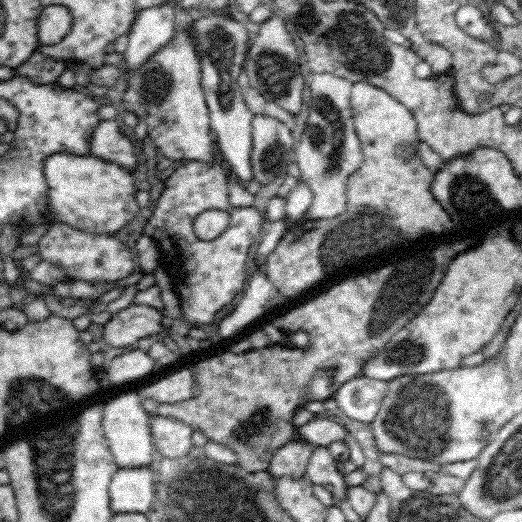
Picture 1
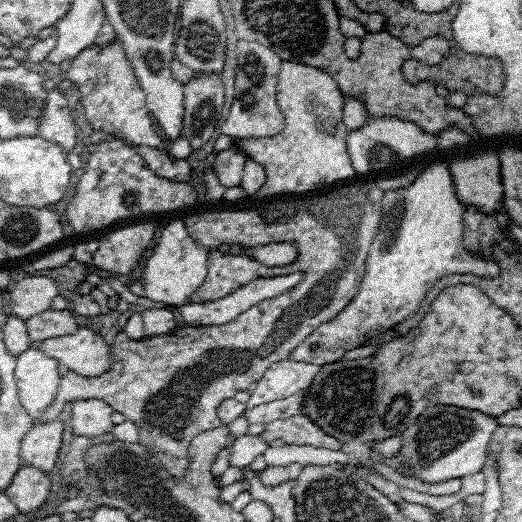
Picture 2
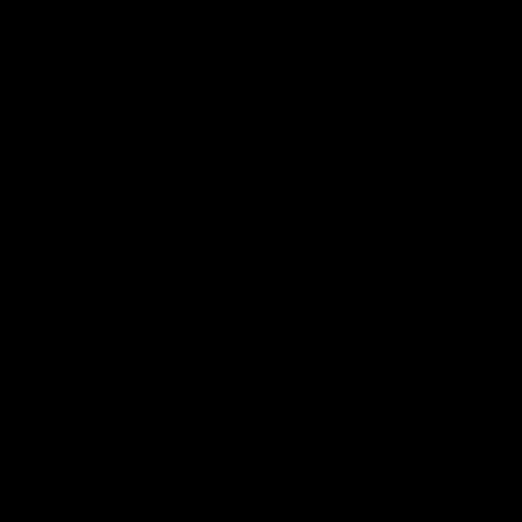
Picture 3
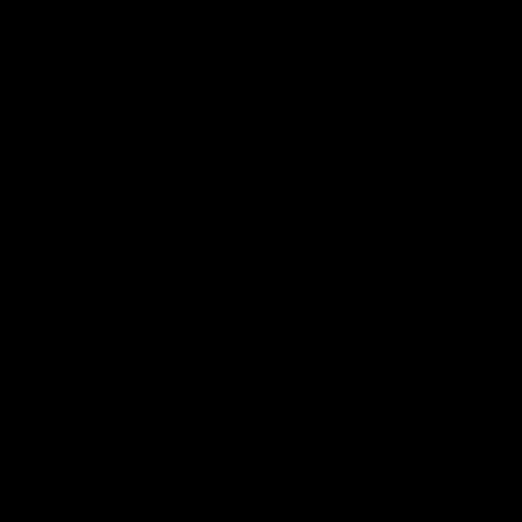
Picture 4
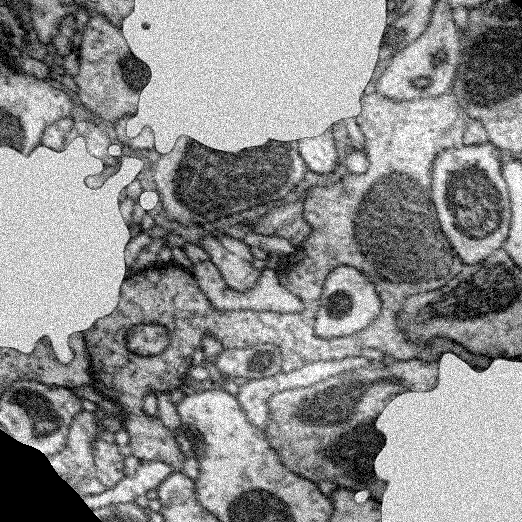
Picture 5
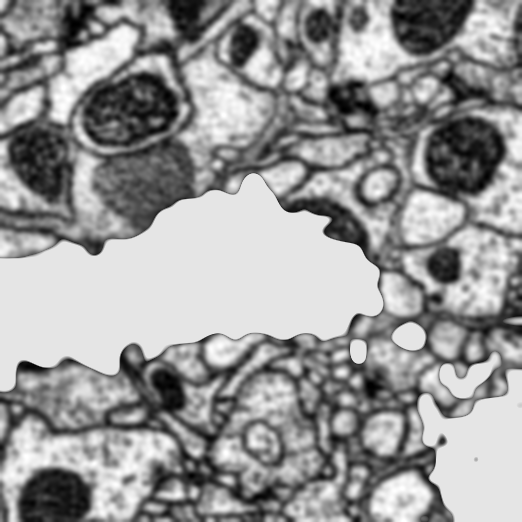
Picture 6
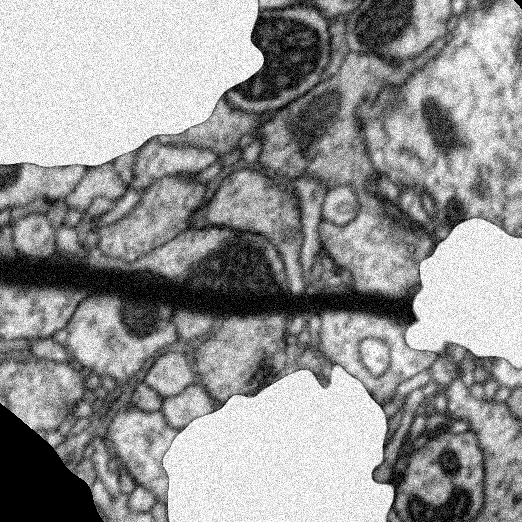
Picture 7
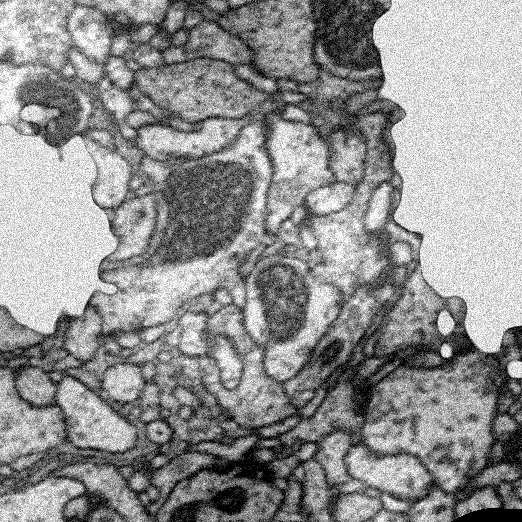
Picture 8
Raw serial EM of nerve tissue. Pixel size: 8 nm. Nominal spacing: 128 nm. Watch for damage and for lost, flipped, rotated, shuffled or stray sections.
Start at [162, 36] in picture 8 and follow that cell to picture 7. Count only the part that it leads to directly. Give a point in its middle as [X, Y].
[99, 207]

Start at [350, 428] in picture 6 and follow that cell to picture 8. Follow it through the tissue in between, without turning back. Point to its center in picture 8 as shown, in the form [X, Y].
[183, 396]

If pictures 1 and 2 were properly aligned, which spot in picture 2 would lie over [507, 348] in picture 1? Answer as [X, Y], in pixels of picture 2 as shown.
[424, 342]

